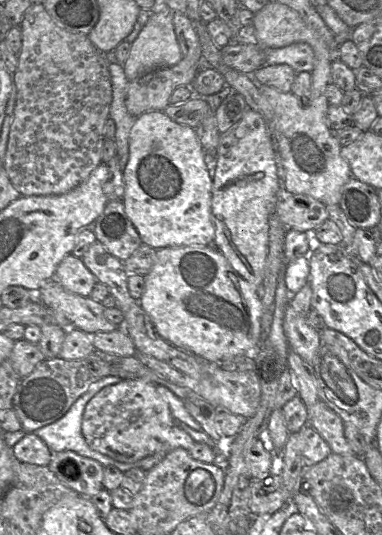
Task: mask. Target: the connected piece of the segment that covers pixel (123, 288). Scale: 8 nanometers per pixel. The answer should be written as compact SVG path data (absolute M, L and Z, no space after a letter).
M99 241L90 246L82 261L96 277L97 282L108 286L110 295L116 300L116 308L119 308L124 316L134 302L139 303L139 300L132 298L129 293L128 274L123 262L110 254Z

